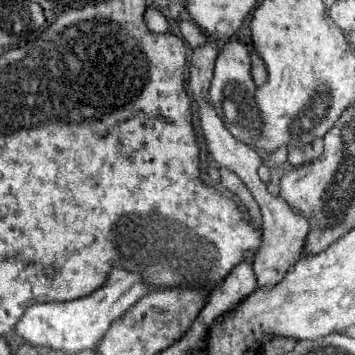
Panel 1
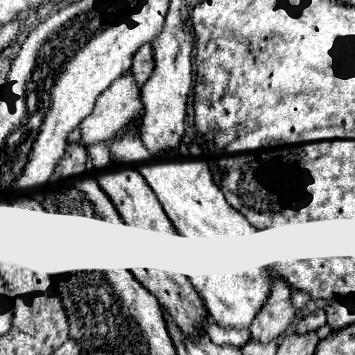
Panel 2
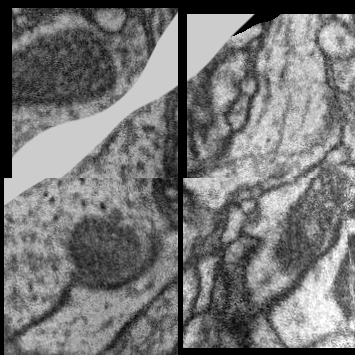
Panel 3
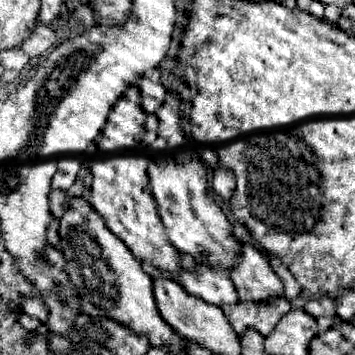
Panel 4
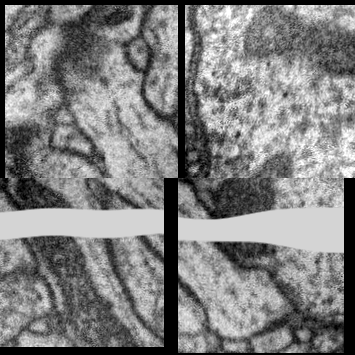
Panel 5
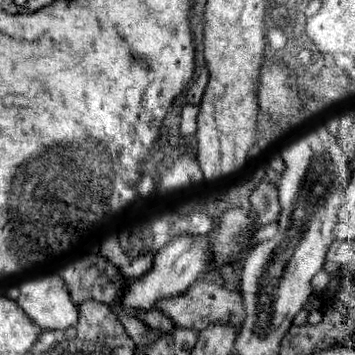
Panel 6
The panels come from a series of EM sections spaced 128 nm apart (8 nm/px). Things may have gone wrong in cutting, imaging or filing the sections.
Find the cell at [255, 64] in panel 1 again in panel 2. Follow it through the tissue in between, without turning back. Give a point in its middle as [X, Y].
[141, 66]

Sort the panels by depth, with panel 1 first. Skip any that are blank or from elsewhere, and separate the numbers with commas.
1, 3, 5, 2, 4, 6

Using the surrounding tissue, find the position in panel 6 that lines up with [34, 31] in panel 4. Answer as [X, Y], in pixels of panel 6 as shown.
[317, 20]

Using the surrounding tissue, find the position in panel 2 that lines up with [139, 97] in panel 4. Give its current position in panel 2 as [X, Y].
[138, 71]

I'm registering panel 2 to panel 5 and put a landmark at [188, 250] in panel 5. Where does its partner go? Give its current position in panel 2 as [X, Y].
[199, 215]

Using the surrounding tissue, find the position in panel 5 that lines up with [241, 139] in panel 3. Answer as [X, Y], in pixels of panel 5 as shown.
[121, 74]

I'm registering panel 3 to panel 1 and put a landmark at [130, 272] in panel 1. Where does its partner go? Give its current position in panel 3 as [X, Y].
[109, 295]

